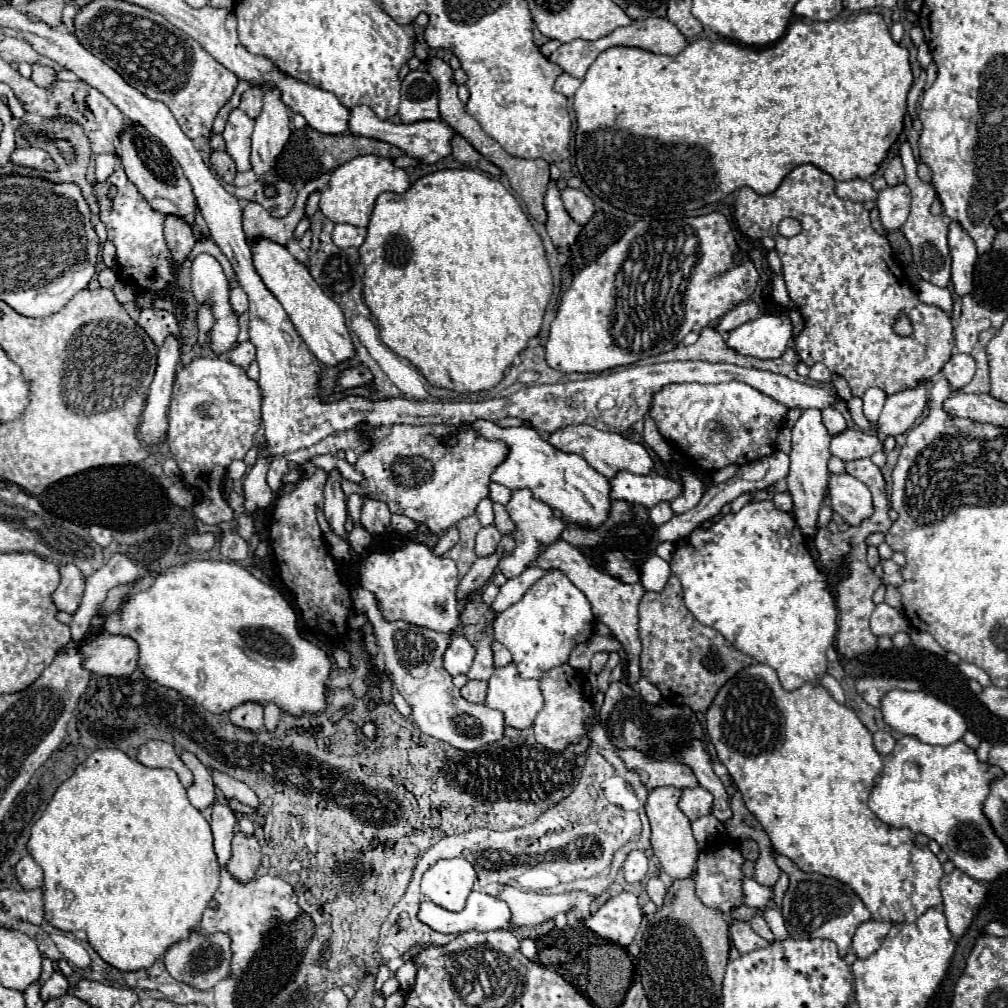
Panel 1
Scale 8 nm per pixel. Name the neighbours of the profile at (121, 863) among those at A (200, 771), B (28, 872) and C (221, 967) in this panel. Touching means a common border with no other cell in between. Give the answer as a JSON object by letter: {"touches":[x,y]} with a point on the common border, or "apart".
{"A":{"touches":[191,802]},"B":{"touches":[39,867]},"C":{"touches":[179,941]}}

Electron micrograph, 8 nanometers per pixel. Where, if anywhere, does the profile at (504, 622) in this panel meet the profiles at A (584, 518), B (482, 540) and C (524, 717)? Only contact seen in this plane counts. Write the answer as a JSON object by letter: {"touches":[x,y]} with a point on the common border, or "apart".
{"A":"apart","B":"apart","C":{"touches":[520,675]}}

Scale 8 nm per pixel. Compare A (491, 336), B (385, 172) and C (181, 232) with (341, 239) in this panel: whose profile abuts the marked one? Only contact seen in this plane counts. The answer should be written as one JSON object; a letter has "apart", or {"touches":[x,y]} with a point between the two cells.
{"A":{"touches":[364,239]},"B":{"touches":[351,224]},"C":"apart"}

